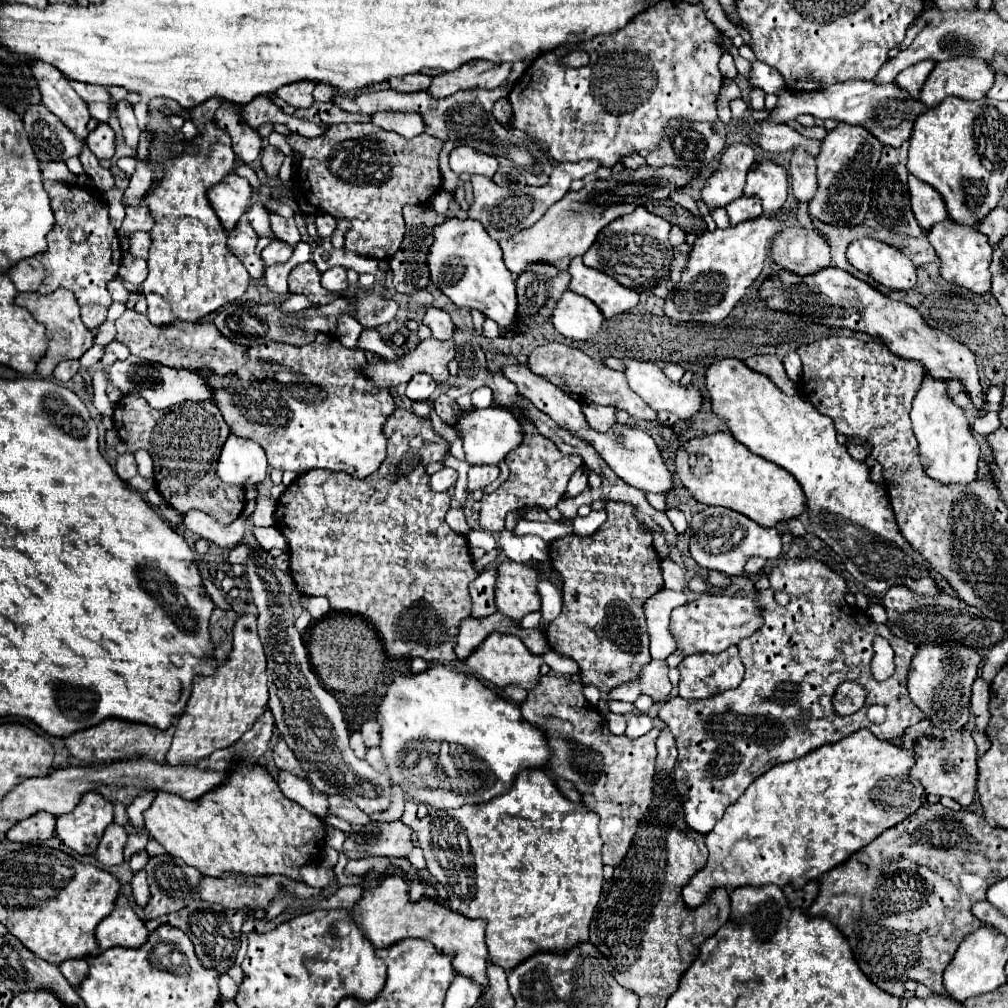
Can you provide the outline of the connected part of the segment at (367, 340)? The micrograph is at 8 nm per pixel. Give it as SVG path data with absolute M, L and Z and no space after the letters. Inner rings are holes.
M364 329L360 339L358 339L358 347L370 353L376 353L384 359L398 359L398 355L394 355L394 349L378 335L378 331L374 329Z

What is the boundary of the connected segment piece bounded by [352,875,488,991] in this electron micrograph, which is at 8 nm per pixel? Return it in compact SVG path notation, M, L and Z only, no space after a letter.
M386 875L378 881L374 889L364 889L362 899L356 901L352 909L352 917L356 925L364 931L370 943L378 949L390 947L406 937L418 937L432 941L440 953L454 955L456 973L472 979L480 985L482 991L488 987L486 967L488 967L488 947L484 943L486 921L468 919L460 913L450 911L446 905L438 903L432 897L422 897L420 901L410 901L408 897L408 881L400 875Z

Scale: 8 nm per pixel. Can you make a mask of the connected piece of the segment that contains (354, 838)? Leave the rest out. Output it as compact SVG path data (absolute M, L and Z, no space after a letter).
M400 821L378 823L358 827L352 835L346 837L342 853L348 859L364 857L406 857L412 849L412 829Z

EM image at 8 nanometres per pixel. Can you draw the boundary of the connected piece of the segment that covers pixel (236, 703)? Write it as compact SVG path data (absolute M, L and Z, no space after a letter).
M242 615L238 617L234 625L234 647L230 653L230 659L226 663L220 663L216 673L212 677L196 677L194 689L190 695L190 701L186 705L186 713L176 721L176 731L172 739L172 747L166 755L168 765L198 765L200 759L210 757L216 749L224 749L234 745L260 717L268 703L268 675L266 675L266 655L262 649L262 643L256 633L256 617L254 615Z

